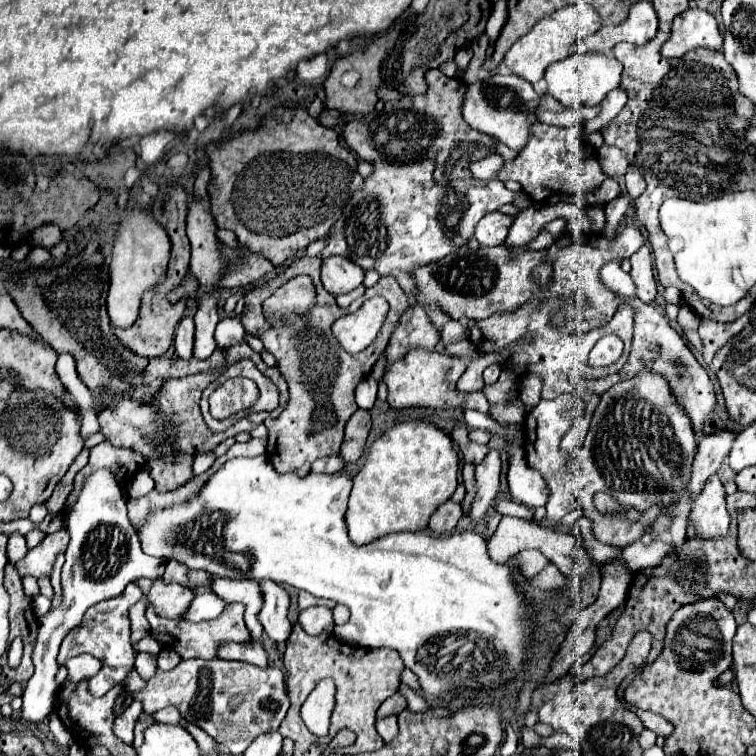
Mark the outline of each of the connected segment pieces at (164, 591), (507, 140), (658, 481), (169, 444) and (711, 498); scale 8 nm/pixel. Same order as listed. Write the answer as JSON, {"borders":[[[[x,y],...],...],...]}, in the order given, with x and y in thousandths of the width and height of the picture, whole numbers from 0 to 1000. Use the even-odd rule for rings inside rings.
{"borders":[[[[181,765],[179,772],[187,778],[189,788],[194,788],[208,815],[216,815],[216,817],[237,820],[258,788],[250,778],[239,772],[218,772],[216,767]]],[[[655,98],[647,103],[631,106],[626,111],[618,111],[610,151],[623,169],[657,183],[676,198],[689,198],[702,177],[700,175],[702,164],[710,161],[708,156],[710,138],[713,138],[713,124],[705,119],[705,114],[697,106],[681,98],[673,98],[673,101]]],[[[848,489],[835,503],[821,503],[795,521],[776,577],[761,595],[769,608],[766,627],[755,630],[747,624],[747,606],[739,595],[739,582],[739,574],[731,579],[694,582],[697,614],[716,624],[729,648],[724,664],[724,688],[742,688],[750,677],[769,672],[771,683],[782,688],[784,706],[798,720],[821,725],[843,714],[853,696],[874,680],[877,669],[888,667],[890,659],[903,651],[922,598],[911,550],[906,550],[906,542],[901,534],[896,534],[882,503],[864,489]],[[824,603],[832,608],[824,608]],[[819,643],[829,648],[819,648]],[[790,651],[803,651],[824,661],[829,659],[829,675],[840,672],[851,688],[835,690],[795,680],[784,667],[784,656]]],[[[282,489],[282,492],[263,492],[263,495],[255,495],[247,500],[221,503],[218,511],[213,513],[213,521],[208,524],[208,529],[194,537],[179,534],[179,529],[173,529],[173,526],[160,526],[147,540],[131,545],[134,571],[142,577],[142,582],[149,590],[176,593],[197,606],[213,606],[221,601],[239,601],[239,598],[258,603],[258,601],[279,598],[290,585],[295,585],[303,577],[335,569],[351,553],[366,553],[372,548],[369,540],[361,545],[335,545],[329,550],[321,550],[316,558],[311,558],[298,571],[279,571],[263,545],[263,526],[266,526],[269,516],[287,497],[290,497],[290,492]]],[[[940,630],[922,661],[917,664],[917,675],[911,683],[909,709],[959,709],[964,701],[964,680],[959,672],[959,648],[954,635]]]]}

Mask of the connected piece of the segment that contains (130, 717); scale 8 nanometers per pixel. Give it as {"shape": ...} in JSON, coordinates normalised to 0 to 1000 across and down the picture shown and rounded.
{"shape":[[[176,929],[160,947],[155,947],[149,968],[157,979],[165,979],[168,984],[176,984],[176,963],[179,963],[179,955],[181,955],[187,942],[189,942],[189,934],[184,929]]]}

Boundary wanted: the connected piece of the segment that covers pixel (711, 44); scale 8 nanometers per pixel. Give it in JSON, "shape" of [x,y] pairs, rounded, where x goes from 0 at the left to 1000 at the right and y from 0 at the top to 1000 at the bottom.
{"shape":[[[911,11],[890,26],[888,50],[874,61],[874,74],[896,77],[919,63],[951,66],[956,50],[948,37],[948,26],[935,13]]]}

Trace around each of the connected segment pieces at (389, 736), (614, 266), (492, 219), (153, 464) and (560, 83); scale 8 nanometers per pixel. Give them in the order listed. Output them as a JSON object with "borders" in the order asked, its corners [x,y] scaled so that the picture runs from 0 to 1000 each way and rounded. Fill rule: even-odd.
{"borders":[[[[516,946],[501,951],[496,958],[497,966],[509,983],[517,981],[528,968],[526,951],[524,946]]],[[[811,344],[795,354],[795,373],[811,381],[813,386],[819,386],[824,397],[832,397],[835,392],[840,392],[840,376],[835,365],[821,357],[821,344]]],[[[649,280],[647,286],[639,286],[639,291],[628,302],[628,315],[636,325],[660,325],[668,320],[673,302],[679,296],[679,286]]],[[[221,603],[216,608],[192,608],[197,614],[197,627],[205,635],[210,651],[224,651],[253,632],[253,603]]],[[[753,71],[747,79],[731,82],[724,93],[718,106],[724,108],[724,122],[747,143],[771,143],[771,140],[790,140],[803,122],[813,119],[821,106],[821,85],[813,79],[811,71]]]]}

